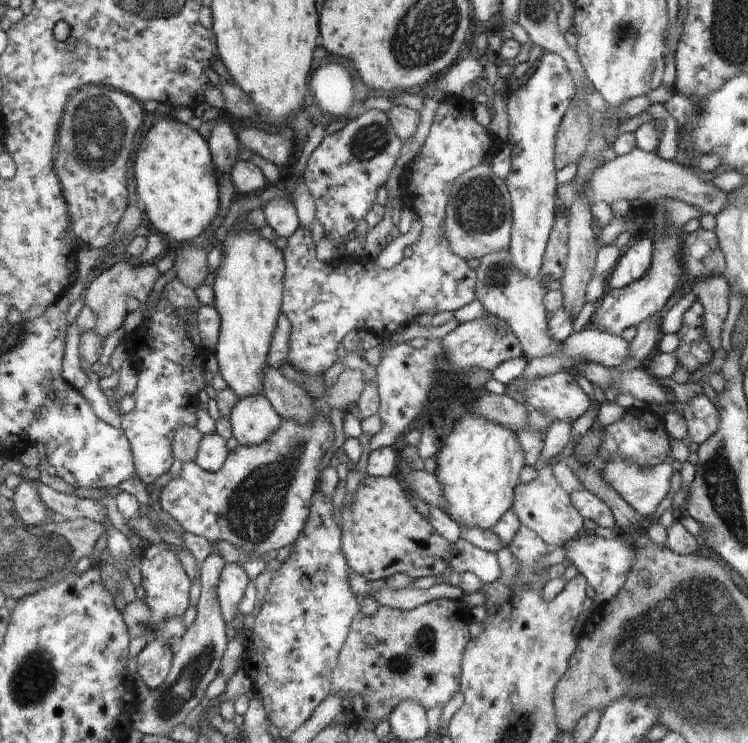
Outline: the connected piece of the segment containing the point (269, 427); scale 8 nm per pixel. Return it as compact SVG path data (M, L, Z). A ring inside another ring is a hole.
M248 395L239 398L232 407L230 422L238 444L250 446L267 441L281 418L264 395Z

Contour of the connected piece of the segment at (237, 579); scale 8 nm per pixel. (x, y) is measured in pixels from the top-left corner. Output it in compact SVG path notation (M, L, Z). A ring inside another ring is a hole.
M226 563L221 570L217 596L226 626L235 624L232 622L239 612L238 604L248 582L246 571L238 563Z

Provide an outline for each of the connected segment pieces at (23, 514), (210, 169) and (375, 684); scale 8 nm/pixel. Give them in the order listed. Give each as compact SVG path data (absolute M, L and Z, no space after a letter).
M23 480L20 486L14 490L12 499L17 516L24 521L25 525L33 527L44 524L47 515L47 506L40 498L34 483Z
M173 116L160 118L138 141L134 158L135 194L156 232L190 244L218 214L218 180L207 139Z
M433 599L409 611L402 611L380 604L377 612L372 616L365 616L362 611L359 610L351 624L344 646L339 652L335 667L332 669L330 693L340 695L346 702L350 702L352 698L360 695L367 704L367 711L362 720L366 719L367 721L373 722L375 725L383 720L383 718L388 718L395 706L404 699L412 699L413 701L419 702L420 706L426 711L435 706L444 706L446 702L452 698L452 695L460 690L463 652L468 641L471 639L470 631L468 631L468 626L471 623L469 613L470 606L462 599Z

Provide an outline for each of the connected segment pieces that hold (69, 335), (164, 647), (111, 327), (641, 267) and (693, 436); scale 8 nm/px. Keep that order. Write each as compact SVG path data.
M73 321L66 329L64 358L62 359L62 377L78 390L89 382L88 376L80 366L80 335L78 324Z
M152 637L144 643L144 648L137 654L137 672L150 690L158 688L167 677L171 667L173 654L169 646L160 638Z
M122 260L104 270L100 276L90 282L88 288L84 290L83 299L95 312L97 325L94 331L103 338L103 342L108 334L112 334L122 325L129 313L126 305L128 300L130 298L146 300L160 276L155 264L132 265Z
M639 236L639 240L618 259L608 284L614 288L622 288L642 278L650 268L653 254L653 240Z
M708 397L691 398L684 404L683 410L691 442L701 445L718 430L719 411Z

